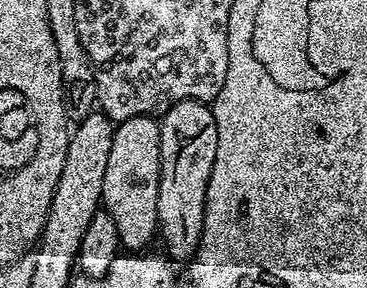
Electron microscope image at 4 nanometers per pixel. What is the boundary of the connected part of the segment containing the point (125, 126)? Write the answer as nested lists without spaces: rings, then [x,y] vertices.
[[[153,116],[129,117],[115,124],[112,151],[108,151],[108,171],[104,171],[102,205],[116,219],[121,248],[142,251],[153,237],[159,236],[158,192],[160,191],[160,131]]]

